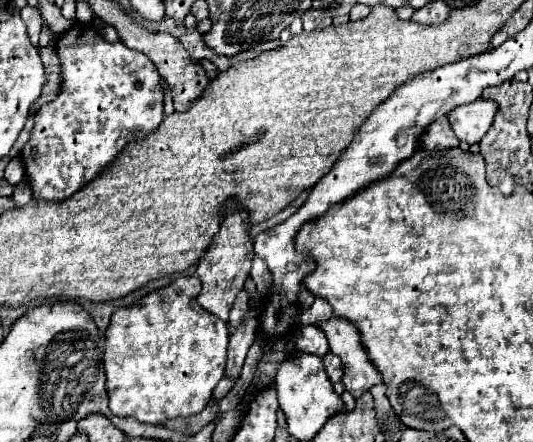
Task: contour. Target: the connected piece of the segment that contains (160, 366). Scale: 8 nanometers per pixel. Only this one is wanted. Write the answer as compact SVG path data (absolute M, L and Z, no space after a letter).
M184 276L112 314L104 346L112 414L132 416L144 424L164 424L206 408L214 386L224 376L230 332L222 320L198 306L198 292L200 280Z

